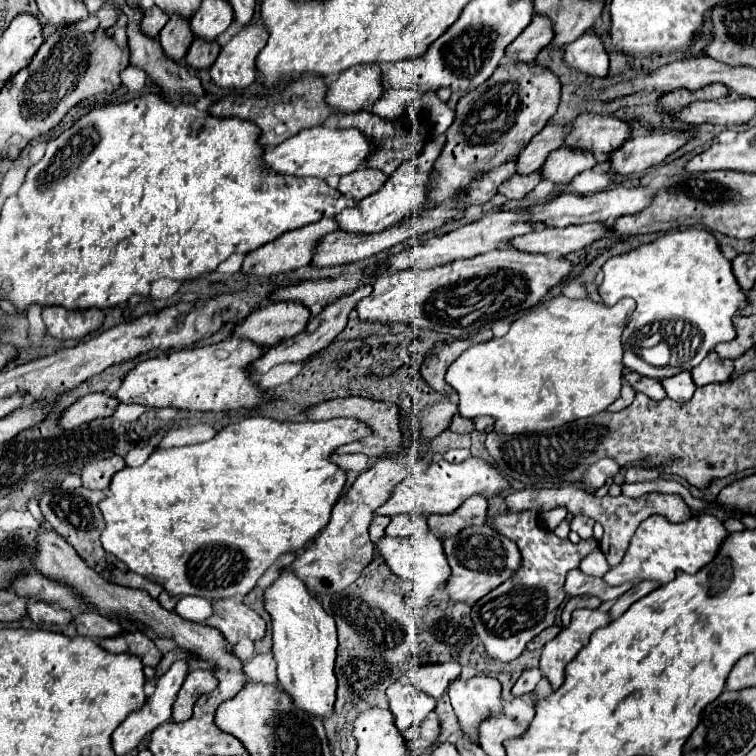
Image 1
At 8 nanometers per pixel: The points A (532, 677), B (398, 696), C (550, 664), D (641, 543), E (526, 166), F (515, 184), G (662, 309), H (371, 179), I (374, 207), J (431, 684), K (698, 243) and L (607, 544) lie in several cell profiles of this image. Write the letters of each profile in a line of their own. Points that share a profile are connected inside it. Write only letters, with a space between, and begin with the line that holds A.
A
B
C
D
E
F
G K
H
I
J
L

